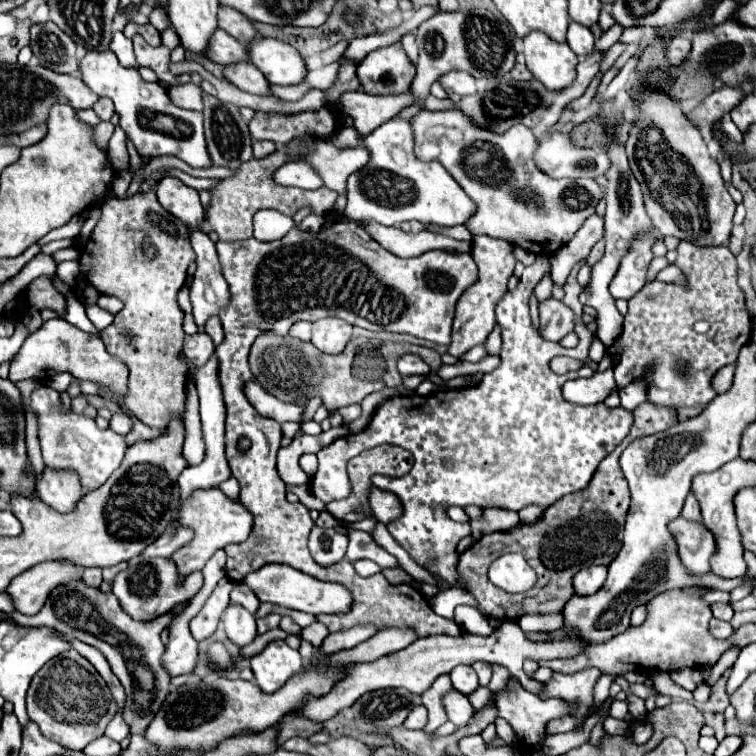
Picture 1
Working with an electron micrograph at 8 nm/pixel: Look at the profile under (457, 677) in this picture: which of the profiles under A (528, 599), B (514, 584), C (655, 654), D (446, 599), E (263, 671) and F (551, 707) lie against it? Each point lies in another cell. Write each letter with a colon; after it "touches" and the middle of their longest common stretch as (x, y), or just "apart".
A: apart
B: apart
C: apart
D: apart
E: apart
F: apart

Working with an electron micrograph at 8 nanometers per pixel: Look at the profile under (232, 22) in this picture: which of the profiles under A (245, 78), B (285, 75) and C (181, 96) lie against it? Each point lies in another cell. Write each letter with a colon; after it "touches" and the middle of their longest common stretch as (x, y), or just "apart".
A: apart
B: touches (252, 39)
C: apart

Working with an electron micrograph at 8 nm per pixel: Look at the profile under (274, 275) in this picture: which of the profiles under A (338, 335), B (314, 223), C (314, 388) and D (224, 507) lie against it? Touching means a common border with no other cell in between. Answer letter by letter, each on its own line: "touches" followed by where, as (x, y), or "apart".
A: touches (349, 323)
B: touches (310, 230)
C: touches (251, 347)
D: touches (251, 525)

